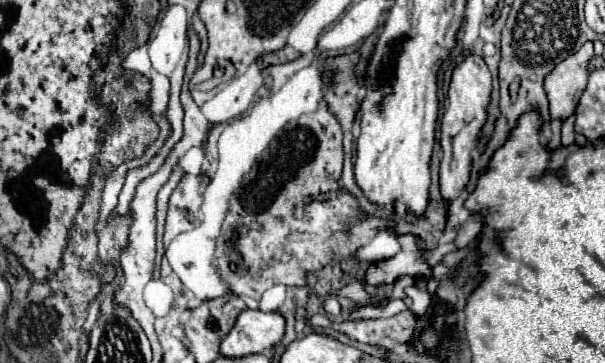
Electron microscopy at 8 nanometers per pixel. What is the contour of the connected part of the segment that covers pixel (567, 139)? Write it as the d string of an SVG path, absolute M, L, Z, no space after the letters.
M573 113L564 123L561 128L561 144L563 146L568 146L572 144L575 139L575 131L574 131L574 123L575 123L575 114Z

